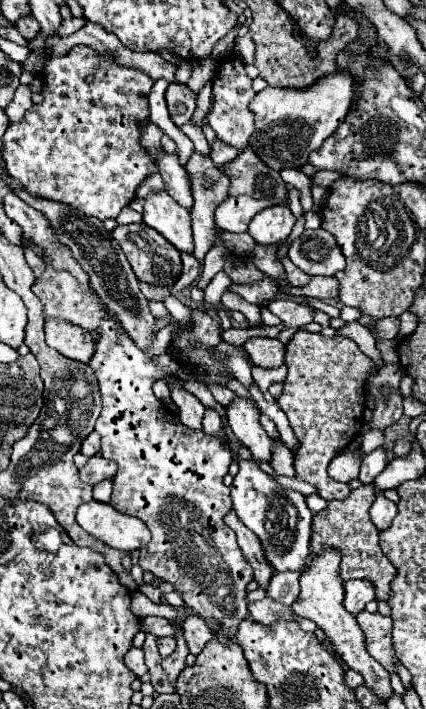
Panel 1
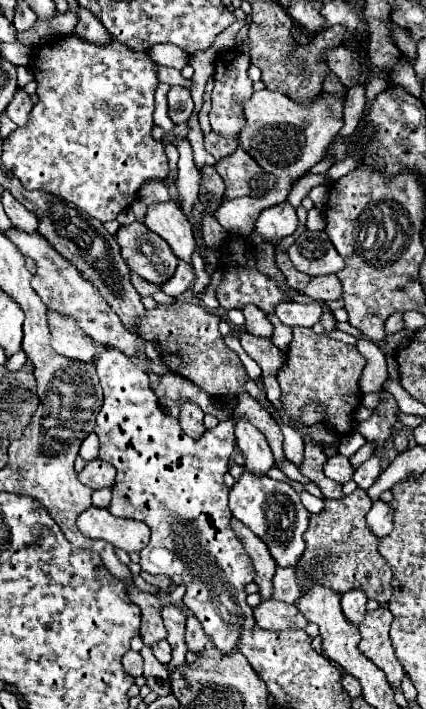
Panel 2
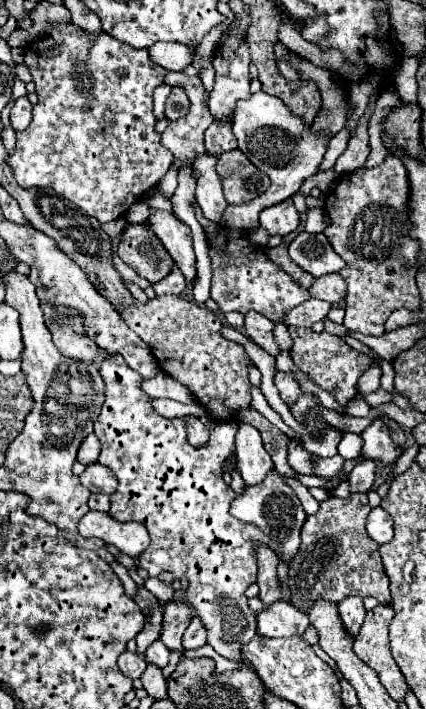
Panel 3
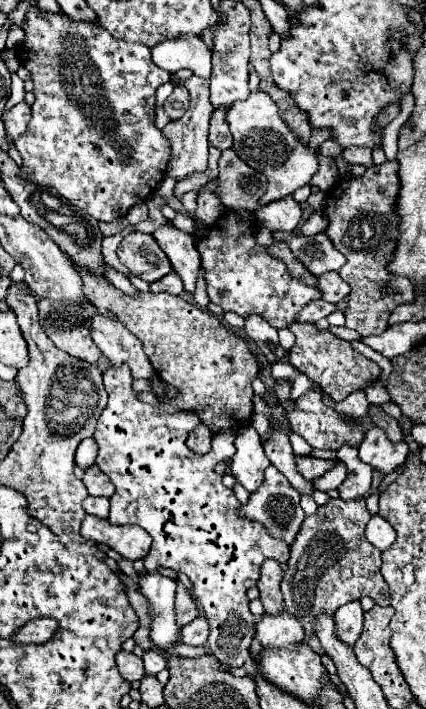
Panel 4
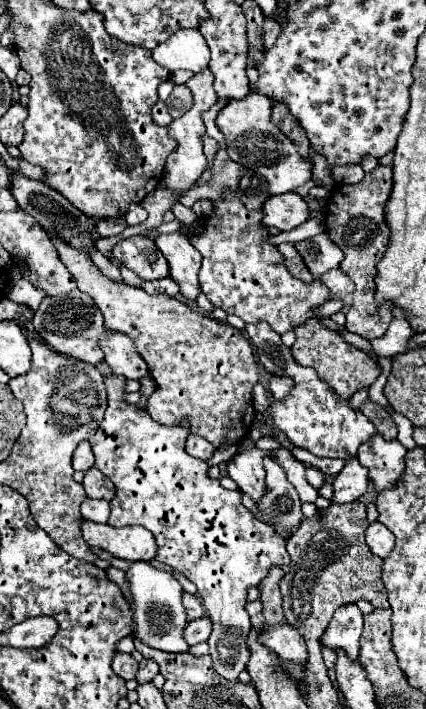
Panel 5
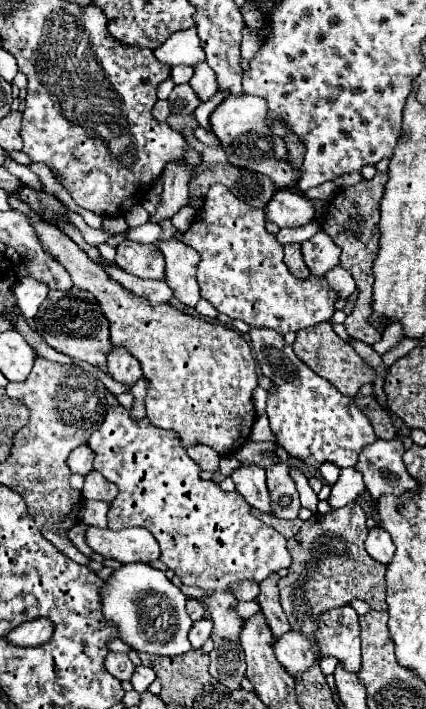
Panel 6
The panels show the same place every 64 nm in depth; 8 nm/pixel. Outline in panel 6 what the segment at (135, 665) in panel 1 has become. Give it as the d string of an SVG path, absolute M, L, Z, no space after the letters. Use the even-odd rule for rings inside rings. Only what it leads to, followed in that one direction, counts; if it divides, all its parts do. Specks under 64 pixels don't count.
M110 652L108 656L106 656L106 670L114 676L114 678L118 678L118 680L130 680L132 678L132 672L134 672L134 664L132 664L132 660L128 658L128 654L124 654L124 652Z

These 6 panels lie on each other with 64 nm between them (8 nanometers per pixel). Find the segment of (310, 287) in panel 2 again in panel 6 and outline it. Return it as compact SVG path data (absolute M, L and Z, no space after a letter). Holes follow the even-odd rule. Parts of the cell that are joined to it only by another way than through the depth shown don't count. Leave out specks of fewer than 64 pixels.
M336 266L330 272L326 272L324 278L328 280L330 288L334 288L334 292L338 292L338 296L342 296L342 298L348 298L356 292L356 284L354 284L352 274L348 270L344 270L342 266Z

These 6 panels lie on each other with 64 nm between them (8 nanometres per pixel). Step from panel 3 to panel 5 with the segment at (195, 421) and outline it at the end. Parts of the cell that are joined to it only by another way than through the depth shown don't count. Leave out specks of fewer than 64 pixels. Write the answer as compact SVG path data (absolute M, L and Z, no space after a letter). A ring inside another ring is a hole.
M190 434L190 436L188 436L188 440L186 440L186 450L188 450L188 454L192 454L194 458L208 460L216 448L214 448L208 440L204 440L202 436Z

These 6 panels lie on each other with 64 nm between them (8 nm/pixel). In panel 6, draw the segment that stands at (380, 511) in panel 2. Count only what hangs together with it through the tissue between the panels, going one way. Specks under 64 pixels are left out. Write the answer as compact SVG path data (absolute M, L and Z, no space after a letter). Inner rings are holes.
M374 526L374 528L368 530L366 550L374 560L378 560L382 564L388 564L392 560L394 544L392 544L392 538L388 536L388 532L382 526Z

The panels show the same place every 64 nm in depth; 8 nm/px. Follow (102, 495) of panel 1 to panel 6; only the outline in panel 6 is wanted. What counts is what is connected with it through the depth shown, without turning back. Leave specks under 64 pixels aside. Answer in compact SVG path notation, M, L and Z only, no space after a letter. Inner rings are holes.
M82 500L80 504L80 514L82 514L82 522L88 526L98 526L104 528L106 526L106 514L108 514L110 504L108 502L94 502L94 500Z

